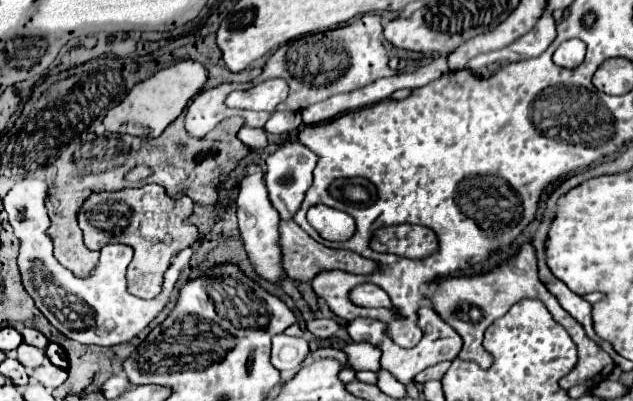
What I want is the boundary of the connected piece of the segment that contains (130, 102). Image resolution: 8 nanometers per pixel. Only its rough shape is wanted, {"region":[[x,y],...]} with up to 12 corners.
{"region":[[180,61],[136,83],[106,131],[158,137],[206,81]]}

